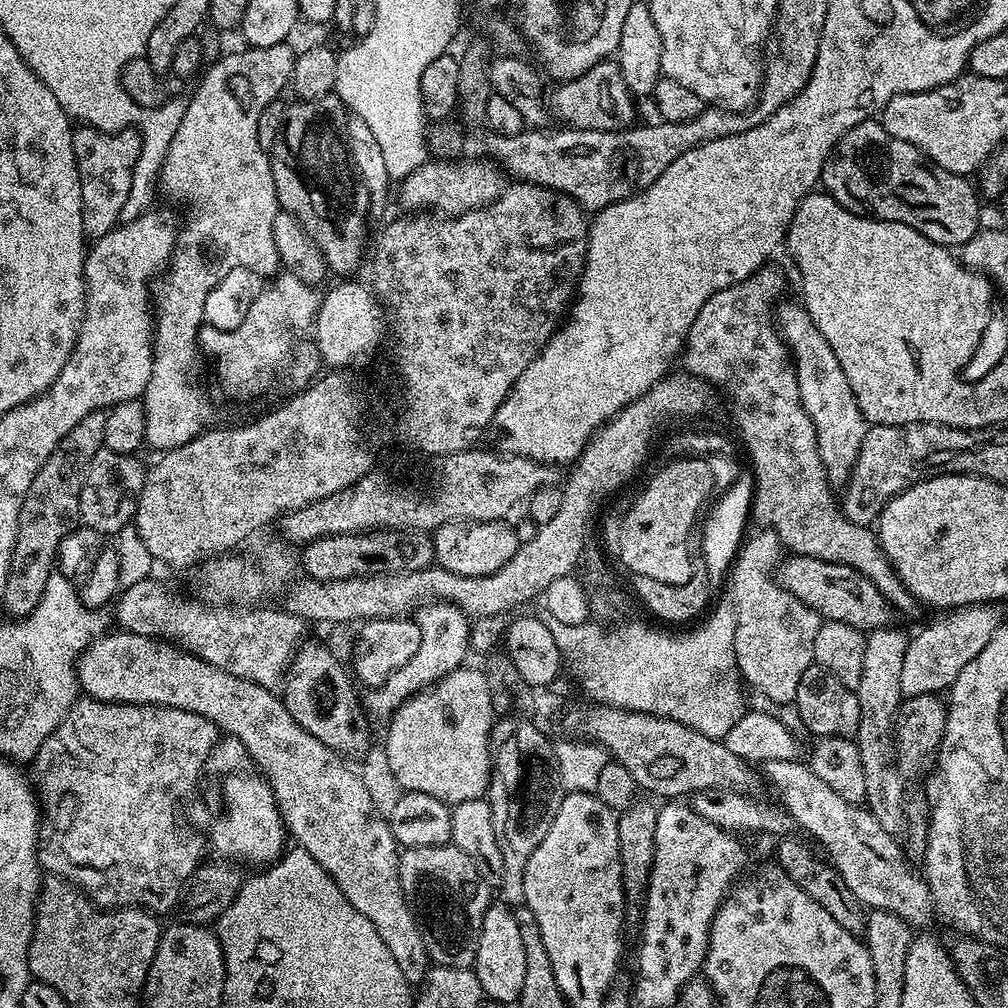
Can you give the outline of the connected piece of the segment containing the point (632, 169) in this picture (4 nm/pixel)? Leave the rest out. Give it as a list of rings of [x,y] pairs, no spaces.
[[[772,66],[767,69],[762,84],[762,99],[745,112],[727,112],[725,108],[706,106],[686,122],[655,122],[644,124],[641,128],[632,126],[619,132],[556,126],[560,128],[553,132],[525,130],[516,136],[493,135],[490,156],[509,177],[525,184],[537,184],[564,192],[581,208],[595,214],[628,197],[633,191],[632,183],[640,176],[640,164],[644,167],[643,183],[652,184],[660,177],[662,170],[666,170],[674,158],[682,158],[686,150],[694,150],[694,146],[702,146],[718,138],[730,138],[758,126],[776,111],[782,100],[780,91],[785,91],[785,88],[778,70]]]

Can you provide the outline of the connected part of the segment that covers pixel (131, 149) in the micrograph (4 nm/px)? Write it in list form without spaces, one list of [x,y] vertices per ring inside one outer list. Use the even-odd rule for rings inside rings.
[[[80,126],[73,131],[72,145],[82,186],[84,234],[95,241],[121,223],[122,206],[126,206],[134,166],[144,141],[135,127],[123,128],[121,132],[99,132],[96,128]]]

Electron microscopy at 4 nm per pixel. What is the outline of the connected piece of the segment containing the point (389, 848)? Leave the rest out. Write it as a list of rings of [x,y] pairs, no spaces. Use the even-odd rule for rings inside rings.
[[[112,630],[105,635],[99,636],[82,653],[80,659],[76,661],[76,679],[85,697],[94,700],[105,700],[111,704],[161,704],[162,706],[170,706],[178,710],[190,710],[190,714],[198,714],[202,718],[209,720],[210,723],[215,724],[221,733],[238,738],[242,742],[242,746],[246,746],[249,761],[253,765],[257,764],[261,768],[257,769],[263,773],[268,781],[268,785],[271,786],[272,793],[276,799],[276,805],[280,807],[280,813],[284,819],[284,827],[287,835],[291,839],[293,836],[296,839],[293,841],[299,847],[304,848],[306,854],[310,854],[320,866],[325,868],[330,874],[330,878],[334,878],[338,890],[342,890],[342,894],[348,899],[350,906],[354,906],[354,910],[358,910],[358,914],[362,914],[362,918],[370,918],[370,922],[374,922],[374,930],[378,930],[378,938],[382,938],[382,942],[386,942],[386,950],[390,950],[394,962],[398,962],[398,970],[402,970],[402,974],[408,979],[409,985],[416,986],[423,981],[424,977],[428,975],[430,967],[428,951],[424,945],[424,933],[420,930],[420,923],[416,921],[416,916],[412,913],[412,905],[404,897],[402,882],[398,874],[401,849],[398,847],[394,834],[392,833],[389,817],[385,813],[384,816],[380,813],[380,808],[376,805],[376,800],[372,797],[372,792],[368,789],[367,782],[348,765],[351,763],[345,757],[341,756],[339,752],[330,750],[325,744],[318,742],[318,738],[306,734],[306,730],[302,730],[302,726],[298,726],[298,722],[294,722],[294,718],[290,718],[290,710],[286,710],[283,699],[273,689],[258,686],[246,678],[238,678],[218,666],[210,666],[210,662],[206,662],[202,658],[192,655],[190,652],[185,652],[183,648],[171,642],[165,642],[159,638],[143,636],[142,634],[134,634],[133,632],[125,632],[123,630]]]

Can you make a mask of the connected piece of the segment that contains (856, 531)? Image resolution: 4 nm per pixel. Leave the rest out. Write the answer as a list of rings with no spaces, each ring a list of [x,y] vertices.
[[[765,266],[759,268],[750,278],[718,290],[706,301],[702,310],[698,310],[698,318],[694,318],[690,326],[682,349],[683,371],[689,376],[697,376],[709,388],[719,395],[721,392],[728,399],[728,412],[748,447],[749,458],[752,459],[754,491],[751,519],[755,523],[757,520],[761,529],[775,532],[781,545],[789,553],[850,566],[858,570],[858,574],[870,578],[870,582],[878,586],[880,593],[888,599],[897,613],[912,612],[918,608],[918,601],[908,592],[902,578],[882,550],[879,535],[871,527],[863,528],[847,520],[840,511],[837,499],[834,496],[832,498],[834,488],[828,483],[828,475],[818,454],[814,422],[802,406],[796,369],[784,337],[774,323],[772,300],[781,299],[779,296],[783,288],[783,278],[772,266]]]

